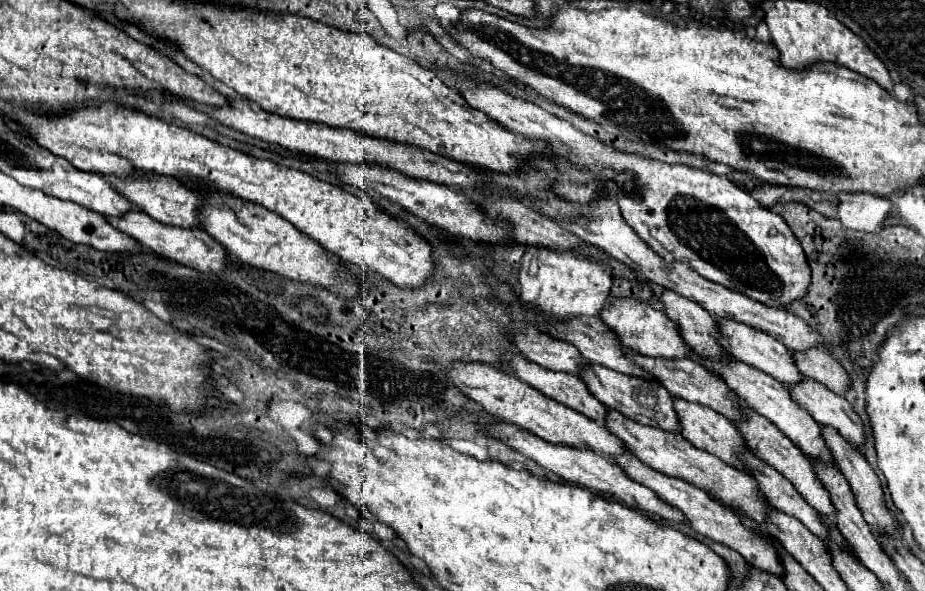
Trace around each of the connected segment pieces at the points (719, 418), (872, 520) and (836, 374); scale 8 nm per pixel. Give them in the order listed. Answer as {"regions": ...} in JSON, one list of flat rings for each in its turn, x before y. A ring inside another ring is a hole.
{"regions":[[[674,398,674,410,678,414,680,432,686,440,746,472,746,468,734,460,734,452,738,452,738,448,746,450,746,446,738,440,738,432,734,432,734,424,726,416,682,398]],[[820,426,822,428,822,438,838,466,838,470,844,474,844,478,848,480,850,484,850,490,854,494,854,500,856,500,856,506,860,508,864,520,868,522,870,530,874,532,874,536,882,536,882,534,888,534,888,536,894,536,896,528,898,528,898,522,894,520,894,516,886,510,884,506,884,494,882,494,882,486,880,486,880,480,876,476,876,472,870,468,870,464,864,460,862,452,858,448,854,448,848,440,844,440,834,428,830,426]],[[810,348,804,352,794,352,794,364,804,376,824,382,832,392,846,394,846,372,838,368,838,362,822,348]]]}

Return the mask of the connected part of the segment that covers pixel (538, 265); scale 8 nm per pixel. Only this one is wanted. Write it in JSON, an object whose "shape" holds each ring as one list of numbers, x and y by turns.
{"shape":[[526,246,520,268,520,300,538,304,546,316,596,316,610,294,612,268,606,262,582,258,576,252,556,252,542,246]]}

